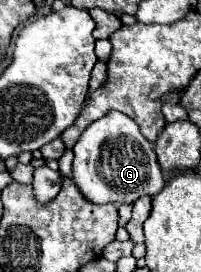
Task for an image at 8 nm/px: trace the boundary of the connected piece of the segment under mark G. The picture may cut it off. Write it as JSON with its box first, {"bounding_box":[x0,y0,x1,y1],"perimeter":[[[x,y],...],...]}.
{"bounding_box":[72,111,164,203],"perimeter":[[[108,111],[104,117],[90,123],[74,145],[74,165],[72,165],[72,181],[78,185],[82,195],[92,203],[132,203],[142,195],[154,195],[164,185],[164,175],[154,153],[154,143],[150,143],[142,133],[136,121],[120,111]]]}

